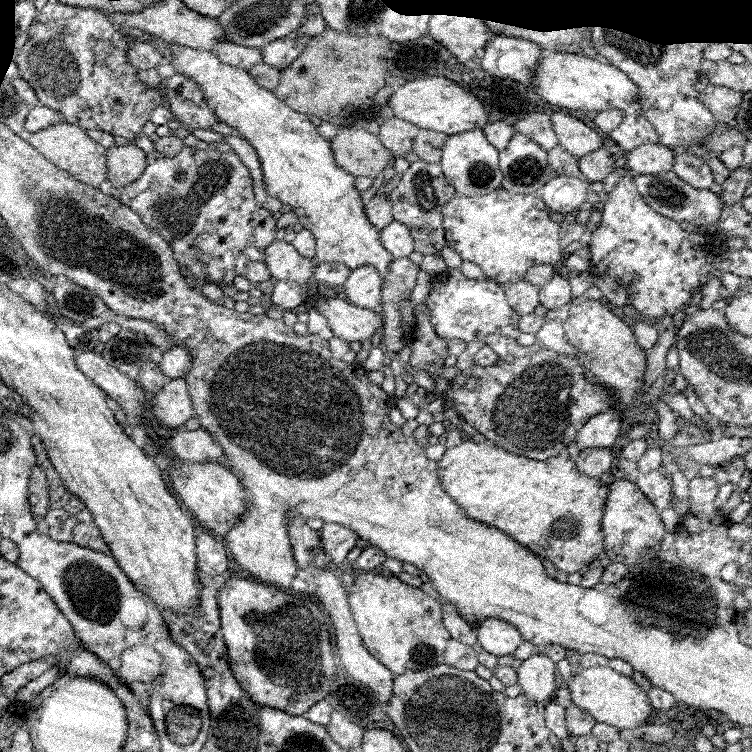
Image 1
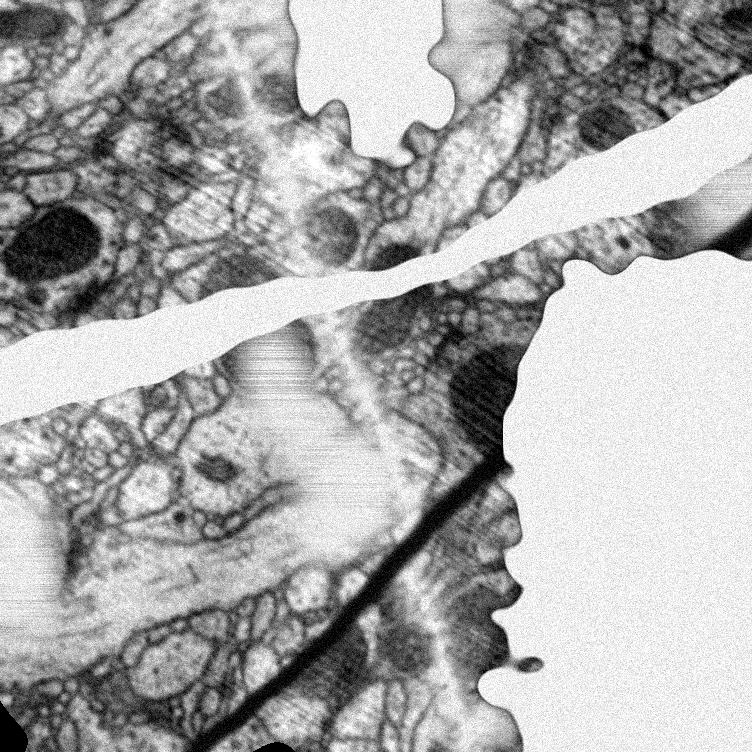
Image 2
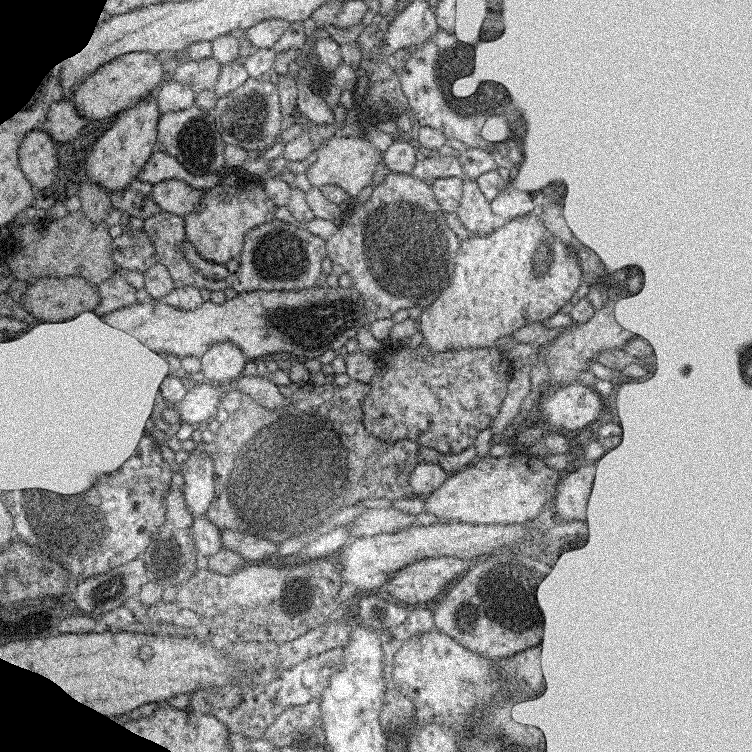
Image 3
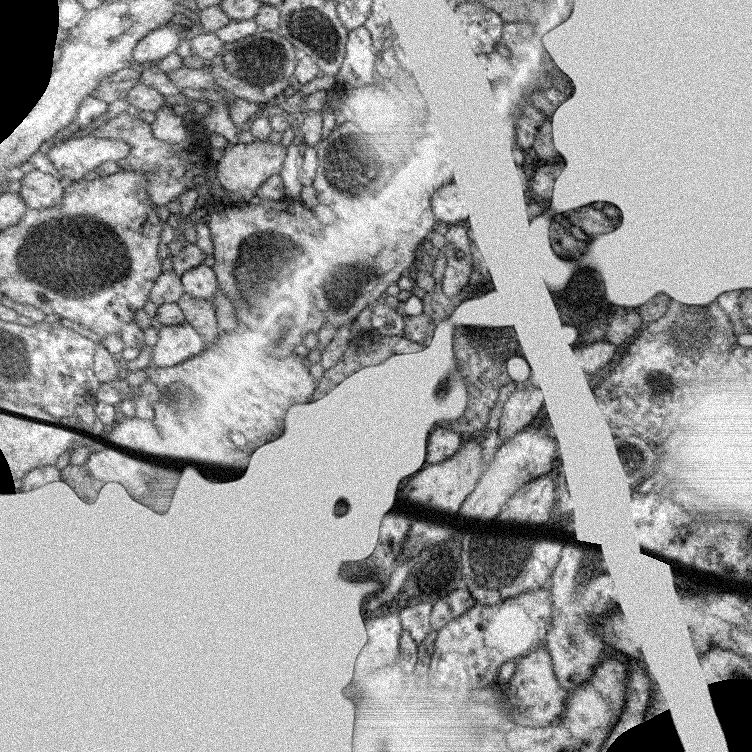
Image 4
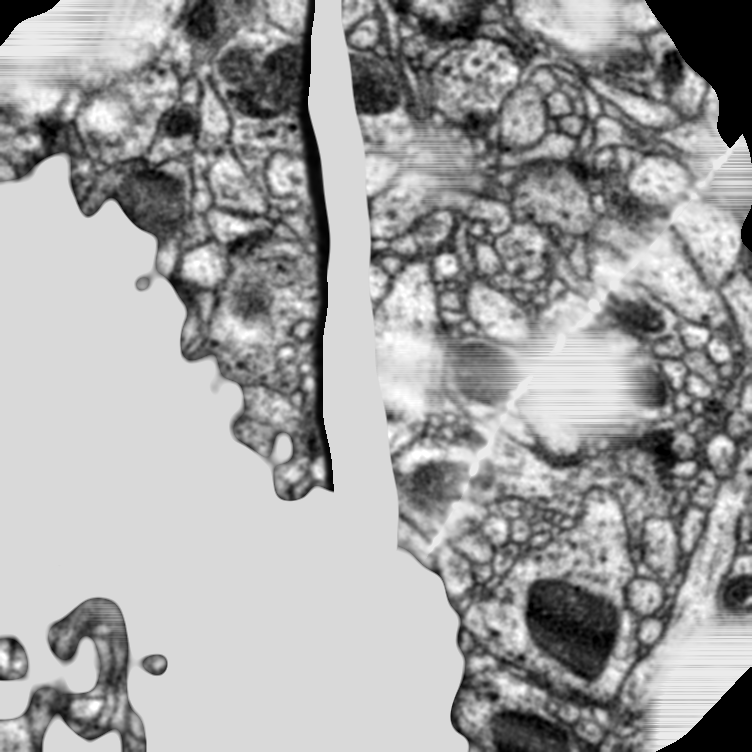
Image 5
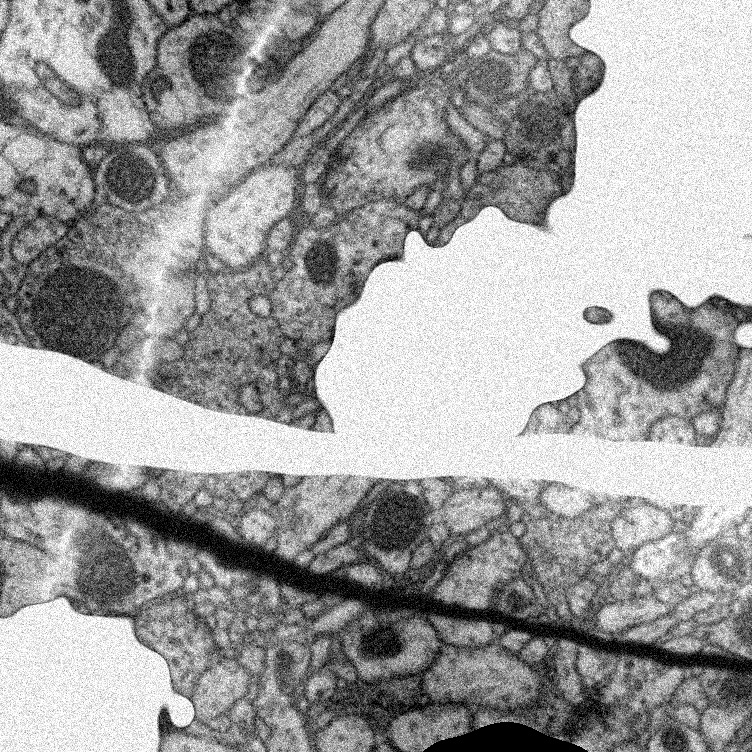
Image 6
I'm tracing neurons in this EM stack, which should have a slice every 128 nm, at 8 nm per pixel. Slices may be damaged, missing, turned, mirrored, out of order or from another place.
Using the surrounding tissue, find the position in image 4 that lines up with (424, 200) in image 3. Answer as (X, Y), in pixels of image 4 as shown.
(221, 271)

